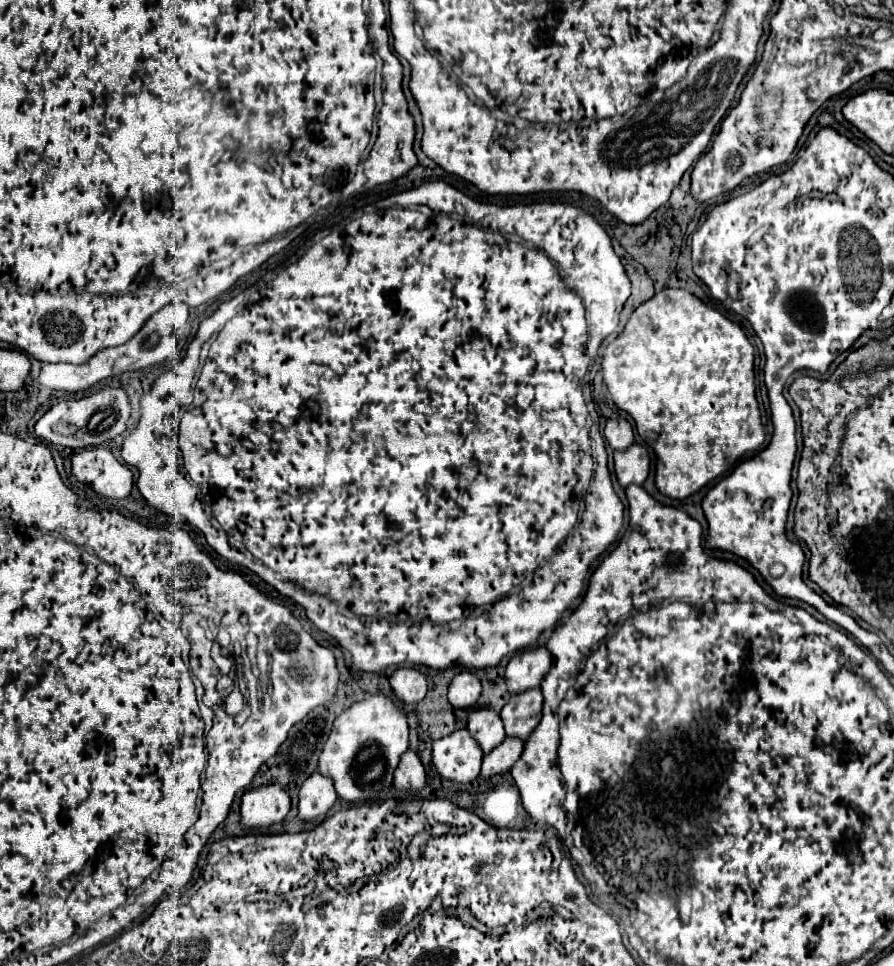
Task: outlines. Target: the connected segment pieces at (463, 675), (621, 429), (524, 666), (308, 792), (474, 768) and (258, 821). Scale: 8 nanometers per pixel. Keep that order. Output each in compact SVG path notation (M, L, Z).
M459 672L449 684L449 702L455 708L471 708L481 696L479 676L473 672Z
M621 416L607 418L605 424L605 438L613 450L625 450L633 444L633 428L631 424Z
M545 646L517 652L507 664L505 678L509 692L519 694L539 686L549 668L551 668L551 652Z
M315 770L299 788L299 818L313 820L325 814L335 800L337 792L333 788L333 780Z
M467 728L455 730L433 742L433 766L441 778L455 782L473 782L481 770L483 752Z
M267 784L243 794L241 824L251 828L267 828L281 822L291 808L289 794L279 784Z

